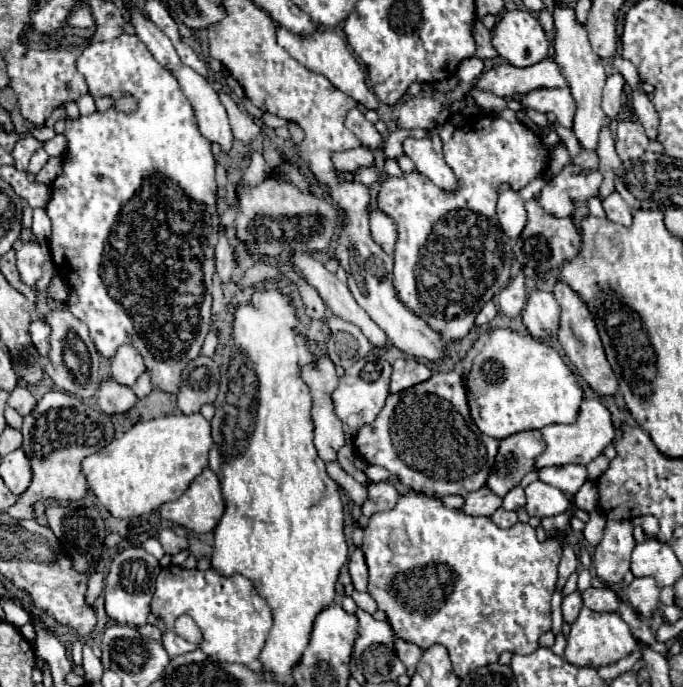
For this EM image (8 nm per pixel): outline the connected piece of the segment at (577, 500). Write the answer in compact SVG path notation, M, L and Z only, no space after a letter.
M586 482L586 484L578 490L578 494L574 496L574 506L580 508L580 510L592 512L592 510L598 508L596 498L598 498L598 490L596 490L594 482Z

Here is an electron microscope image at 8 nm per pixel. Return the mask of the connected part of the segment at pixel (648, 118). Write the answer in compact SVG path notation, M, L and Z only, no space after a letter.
M632 96L632 108L638 116L638 122L644 126L648 138L656 138L658 134L658 112L648 96Z

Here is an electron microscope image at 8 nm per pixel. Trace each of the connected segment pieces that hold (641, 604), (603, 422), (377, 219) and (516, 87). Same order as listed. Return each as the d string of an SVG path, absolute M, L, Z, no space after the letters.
M634 578L634 582L628 586L628 602L642 618L652 618L658 600L660 600L660 588L656 586L654 578Z
M584 400L578 410L574 424L552 424L540 430L546 442L546 450L536 458L536 470L546 466L564 466L564 464L588 464L604 452L604 448L614 440L614 426L608 408L600 400Z
M374 210L370 214L370 232L372 232L372 238L378 246L384 248L384 252L388 256L394 254L394 244L396 244L396 238L398 238L398 230L394 226L394 220L386 214L382 214L382 210Z
M542 60L528 68L516 68L508 62L500 62L492 70L484 72L474 84L476 90L488 90L500 98L528 94L536 88L562 88L562 86L568 84L554 60Z

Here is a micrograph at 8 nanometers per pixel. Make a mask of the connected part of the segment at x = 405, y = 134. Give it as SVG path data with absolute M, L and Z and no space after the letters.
M396 130L396 132L392 132L392 134L386 136L382 150L384 150L386 158L400 158L404 154L402 142L406 138L410 138L410 136L412 138L424 138L426 134L430 134L430 130Z

